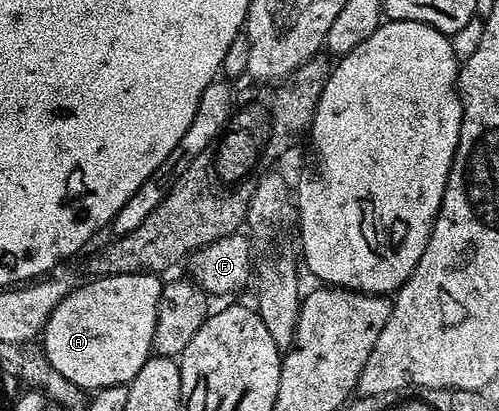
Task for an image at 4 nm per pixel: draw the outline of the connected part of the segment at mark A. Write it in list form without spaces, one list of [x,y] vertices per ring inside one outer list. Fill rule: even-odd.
[[[153,273],[102,275],[74,286],[45,322],[43,350],[55,373],[89,393],[130,383],[154,350],[163,286],[157,279]]]

